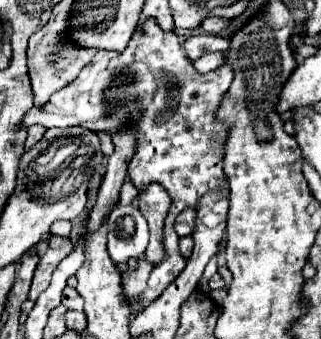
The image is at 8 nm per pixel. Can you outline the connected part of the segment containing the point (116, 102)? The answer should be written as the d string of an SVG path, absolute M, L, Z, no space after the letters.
M149 20L143 32L137 30L133 34L123 54L99 50L69 86L55 92L43 106L33 106L23 116L25 128L33 124L45 128L83 126L113 134L141 112L137 154L129 164L129 174L137 190L145 190L151 182L161 184L171 196L171 208L163 230L165 258L153 268L147 290L143 290L139 298L129 300L129 304L137 304L131 306L133 314L139 314L149 302L159 298L187 264L179 252L179 236L173 230L179 212L187 206L195 208L209 190L227 184L223 174L223 138L227 138L227 126L223 126L219 118L215 120L215 110L219 110L219 102L231 82L233 70L225 64L213 72L199 74L187 60L181 38L175 32L159 30L157 22Z

